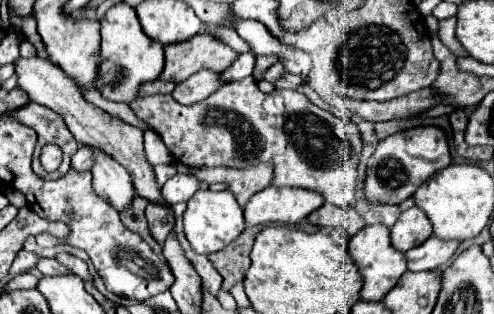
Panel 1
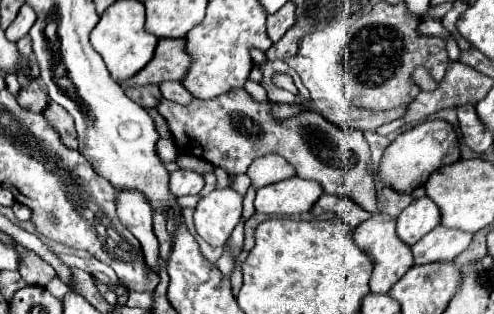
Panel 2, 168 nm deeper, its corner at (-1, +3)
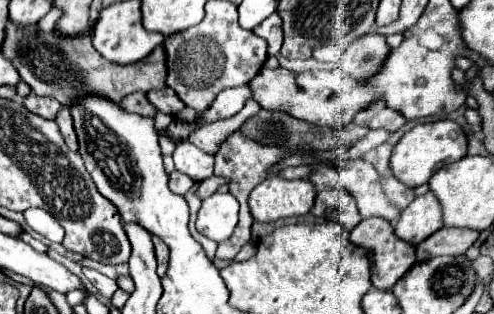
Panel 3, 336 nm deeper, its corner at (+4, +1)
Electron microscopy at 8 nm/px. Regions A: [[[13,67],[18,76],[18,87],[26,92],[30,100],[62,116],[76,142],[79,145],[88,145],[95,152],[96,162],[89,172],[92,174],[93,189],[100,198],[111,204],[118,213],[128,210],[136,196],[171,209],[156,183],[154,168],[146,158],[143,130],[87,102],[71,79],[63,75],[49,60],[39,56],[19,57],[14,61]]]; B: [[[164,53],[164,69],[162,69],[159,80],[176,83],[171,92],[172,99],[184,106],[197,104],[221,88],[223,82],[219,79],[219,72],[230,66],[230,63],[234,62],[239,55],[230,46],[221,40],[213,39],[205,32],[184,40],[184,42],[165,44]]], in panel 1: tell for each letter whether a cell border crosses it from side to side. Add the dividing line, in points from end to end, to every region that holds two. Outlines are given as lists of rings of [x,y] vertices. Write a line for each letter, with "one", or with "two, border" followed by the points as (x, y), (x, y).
A: two, border (92, 148), (98, 147), (126, 170), (137, 195)
B: two, border (218, 72), (209, 69), (199, 69), (176, 83)

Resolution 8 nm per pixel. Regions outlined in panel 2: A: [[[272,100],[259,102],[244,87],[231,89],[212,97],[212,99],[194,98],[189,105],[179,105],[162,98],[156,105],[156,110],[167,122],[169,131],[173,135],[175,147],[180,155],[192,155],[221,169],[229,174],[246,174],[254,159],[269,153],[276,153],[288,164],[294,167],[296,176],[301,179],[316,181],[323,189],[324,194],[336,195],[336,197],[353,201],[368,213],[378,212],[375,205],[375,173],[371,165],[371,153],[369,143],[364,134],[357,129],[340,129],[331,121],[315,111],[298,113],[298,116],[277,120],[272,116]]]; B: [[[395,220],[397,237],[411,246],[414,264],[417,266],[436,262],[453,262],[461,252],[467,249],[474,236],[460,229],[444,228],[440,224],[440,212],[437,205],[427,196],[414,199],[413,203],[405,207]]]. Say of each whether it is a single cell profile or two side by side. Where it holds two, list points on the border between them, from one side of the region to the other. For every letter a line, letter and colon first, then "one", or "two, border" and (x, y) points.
A: one
B: two, border (440, 224), (429, 230), (411, 246)

